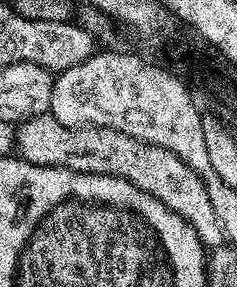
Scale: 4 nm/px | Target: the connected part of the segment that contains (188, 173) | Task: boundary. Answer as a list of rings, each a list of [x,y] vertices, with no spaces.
[[[47,113],[17,124],[16,151],[26,162],[41,167],[67,167],[70,171],[83,171],[85,175],[113,175],[126,179],[185,217],[204,241],[210,241],[214,229],[216,231],[212,195],[202,184],[203,176],[168,149],[141,143],[110,127],[65,127],[54,115]]]

